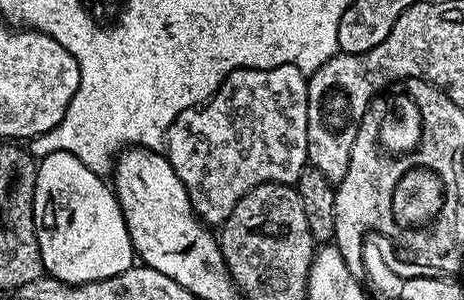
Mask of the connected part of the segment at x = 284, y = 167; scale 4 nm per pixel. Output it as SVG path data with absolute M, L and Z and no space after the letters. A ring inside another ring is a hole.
M282 64L265 70L236 70L218 87L203 106L187 110L168 130L166 156L178 172L178 180L190 196L192 210L201 222L219 228L234 212L234 204L258 184L277 182L293 185L309 165L306 124L308 123L308 78L297 66Z

